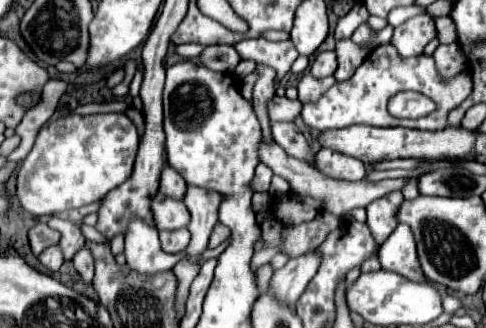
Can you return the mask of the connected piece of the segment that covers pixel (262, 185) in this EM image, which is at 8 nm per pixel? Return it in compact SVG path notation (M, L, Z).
M259 164L257 170L255 170L255 176L253 176L253 192L263 192L263 190L269 190L269 184L271 184L271 178L273 178L273 172L265 166L265 164Z

